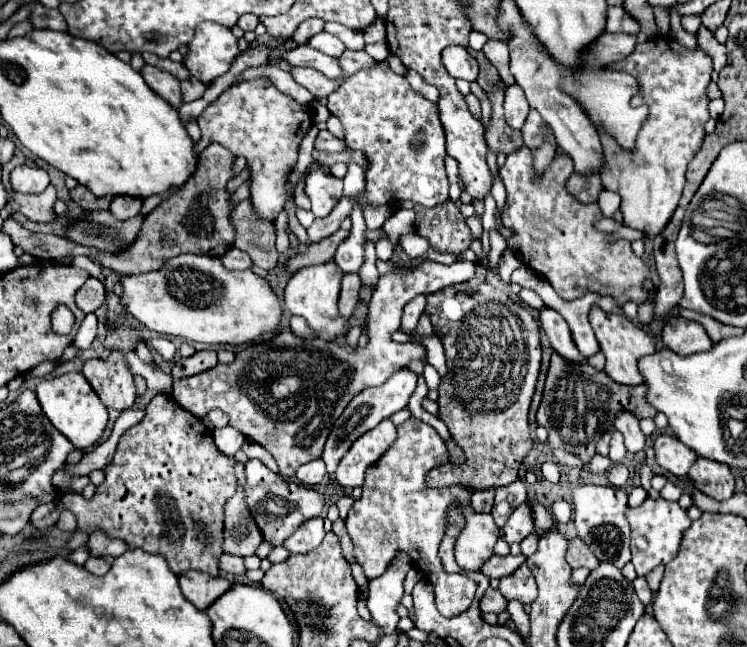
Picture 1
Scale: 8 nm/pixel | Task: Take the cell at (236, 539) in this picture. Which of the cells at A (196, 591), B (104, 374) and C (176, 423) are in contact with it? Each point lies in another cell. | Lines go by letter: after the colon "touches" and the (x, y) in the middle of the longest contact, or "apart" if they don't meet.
A: apart
B: apart
C: touches (225, 504)

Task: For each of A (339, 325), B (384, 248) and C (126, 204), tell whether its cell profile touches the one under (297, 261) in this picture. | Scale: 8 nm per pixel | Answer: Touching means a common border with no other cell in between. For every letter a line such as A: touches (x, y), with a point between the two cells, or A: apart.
A: touches (312, 265)
B: apart
C: apart

